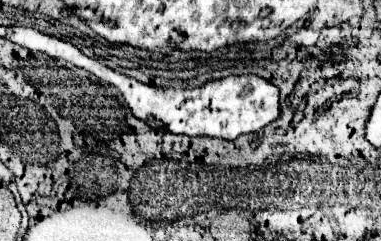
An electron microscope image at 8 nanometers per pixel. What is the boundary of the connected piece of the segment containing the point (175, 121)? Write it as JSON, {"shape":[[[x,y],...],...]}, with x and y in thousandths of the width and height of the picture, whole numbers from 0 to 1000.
{"shape":[[[123,141],[123,224],[134,241],[160,241],[202,282],[218,282],[270,340],[291,349],[323,390],[328,423],[339,432],[344,465],[396,515],[396,498],[417,506],[428,531],[438,531],[454,556],[491,556],[491,564],[549,564],[549,573],[585,573],[585,581],[617,581],[633,556],[680,548],[701,515],[732,490],[732,365],[711,340],[680,324],[680,315],[601,315],[580,332],[554,332],[533,349],[528,365],[407,365],[370,349],[328,307],[297,299],[291,282],[260,266],[244,241],[228,241],[218,216],[207,216],[192,183],[165,174],[155,158],[139,158]]]}

